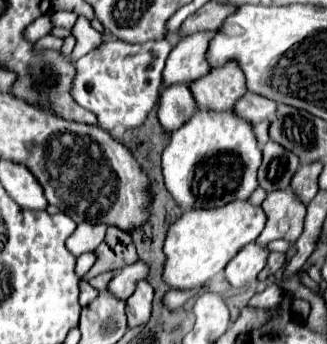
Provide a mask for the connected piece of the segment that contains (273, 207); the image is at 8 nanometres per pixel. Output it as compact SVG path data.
M290 189L268 193L262 209L266 213L266 227L256 243L266 245L274 239L286 239L290 243L298 241L304 231L306 207L298 199L294 199Z

